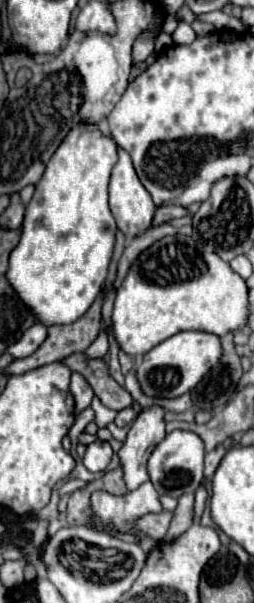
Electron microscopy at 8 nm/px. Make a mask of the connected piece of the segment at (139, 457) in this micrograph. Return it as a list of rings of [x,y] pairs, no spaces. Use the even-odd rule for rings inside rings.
[[[150,407],[134,419],[128,437],[118,451],[120,467],[124,471],[124,483],[128,491],[134,491],[148,481],[148,471],[146,471],[148,457],[164,437],[166,431],[164,431],[162,407]]]

